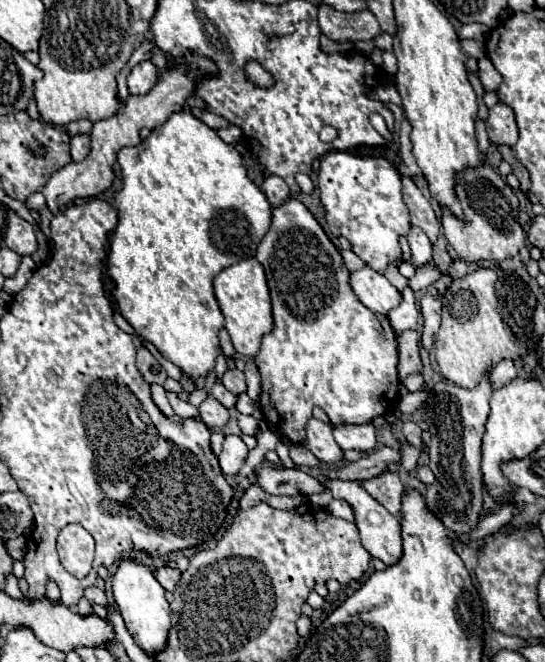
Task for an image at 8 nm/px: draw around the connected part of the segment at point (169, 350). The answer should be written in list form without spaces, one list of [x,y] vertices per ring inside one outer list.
[[[187,111],[181,113],[173,113],[159,129],[153,129],[151,135],[147,139],[143,139],[139,145],[135,147],[123,147],[117,153],[117,161],[121,165],[123,171],[123,189],[119,191],[119,195],[115,195],[115,207],[119,211],[119,225],[113,233],[111,239],[111,249],[109,249],[109,257],[107,257],[107,283],[113,295],[113,301],[119,309],[119,313],[125,317],[125,321],[133,327],[133,331],[143,339],[155,345],[155,349],[167,357],[171,363],[175,363],[181,369],[181,377],[183,379],[191,379],[197,381],[199,377],[207,377],[217,361],[217,355],[221,353],[221,345],[219,345],[219,329],[223,327],[223,315],[221,309],[217,305],[217,299],[213,295],[213,277],[223,271],[229,265],[235,265],[247,257],[255,255],[257,245],[261,243],[263,235],[269,231],[271,227],[271,205],[267,201],[267,197],[259,191],[259,187],[247,177],[247,171],[243,167],[243,145],[227,145],[211,127],[203,125],[197,117],[193,117]]]

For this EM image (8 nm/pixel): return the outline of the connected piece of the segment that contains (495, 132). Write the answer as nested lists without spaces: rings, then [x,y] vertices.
[[[501,103],[491,107],[489,117],[487,117],[487,133],[489,133],[489,141],[493,141],[495,145],[513,147],[519,137],[513,109],[509,109],[507,105],[501,105]]]

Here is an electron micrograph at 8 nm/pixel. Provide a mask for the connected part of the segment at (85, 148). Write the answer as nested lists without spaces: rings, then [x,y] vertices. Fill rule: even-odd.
[[[75,135],[71,139],[71,157],[73,161],[83,161],[89,155],[89,137],[87,135]]]

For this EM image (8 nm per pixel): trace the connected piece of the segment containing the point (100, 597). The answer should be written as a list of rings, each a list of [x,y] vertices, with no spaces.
[[[87,587],[85,593],[83,593],[83,597],[85,597],[91,605],[103,605],[103,607],[107,607],[107,597],[105,597],[105,593],[103,593],[101,589],[97,589],[97,587]]]

